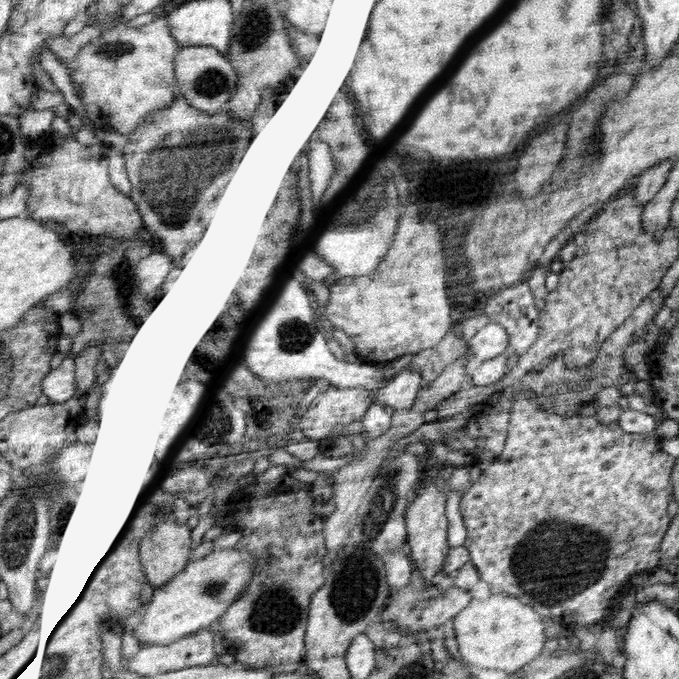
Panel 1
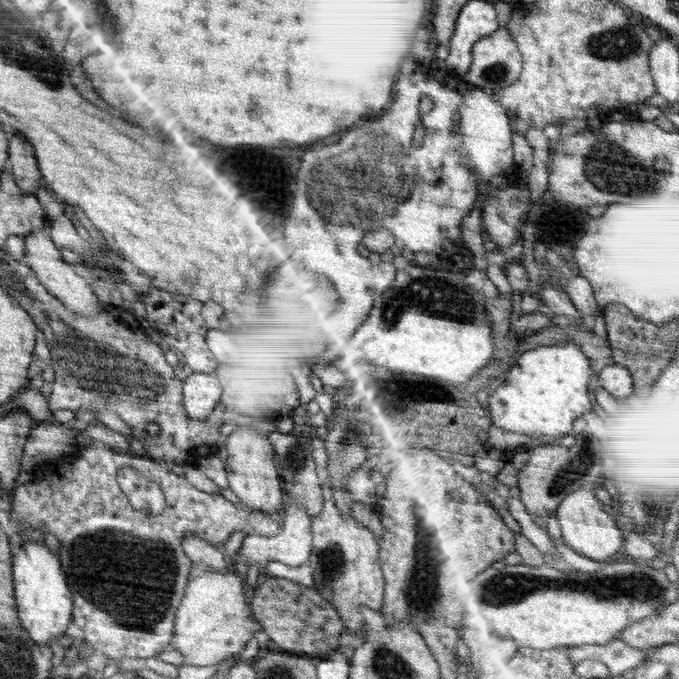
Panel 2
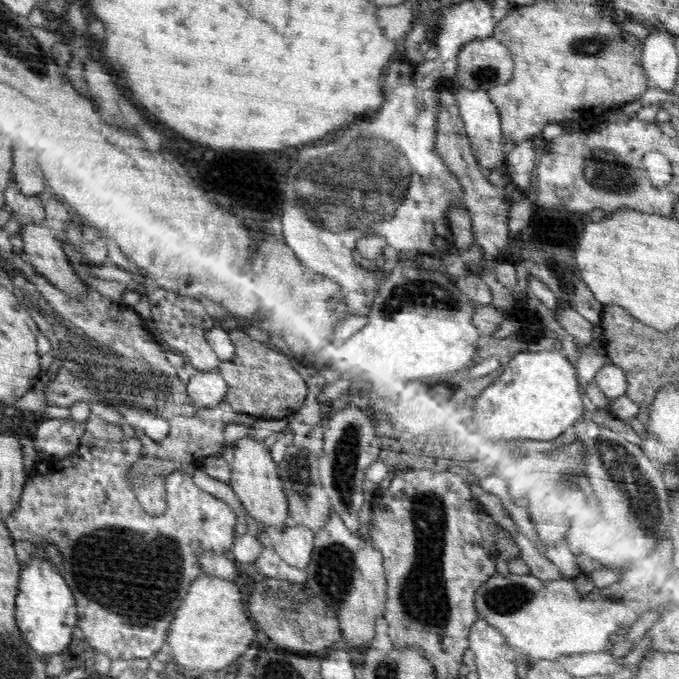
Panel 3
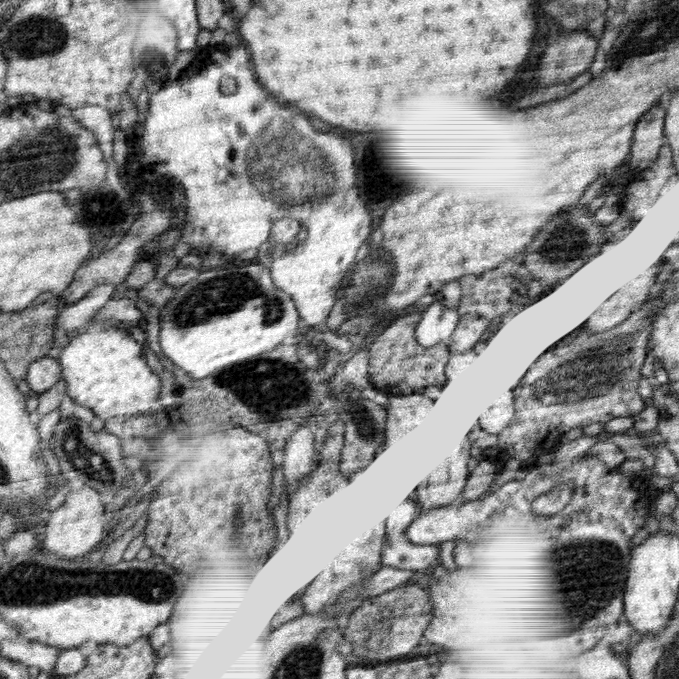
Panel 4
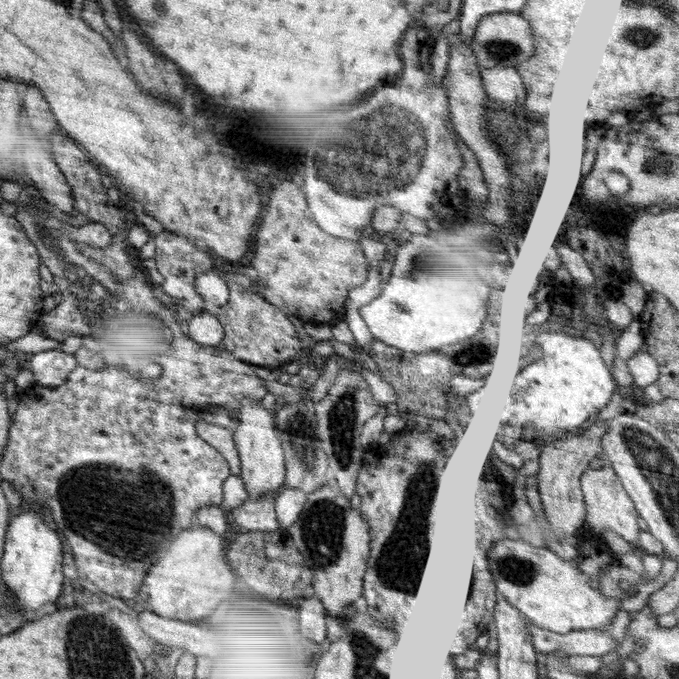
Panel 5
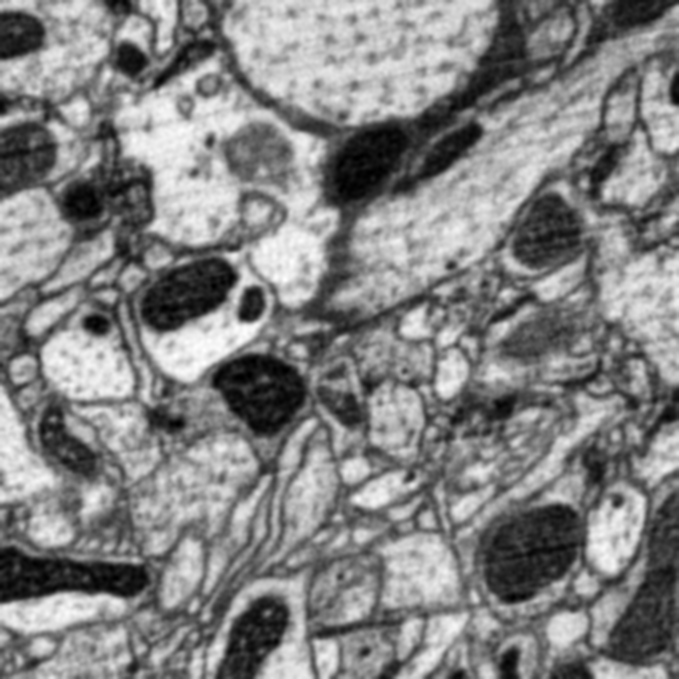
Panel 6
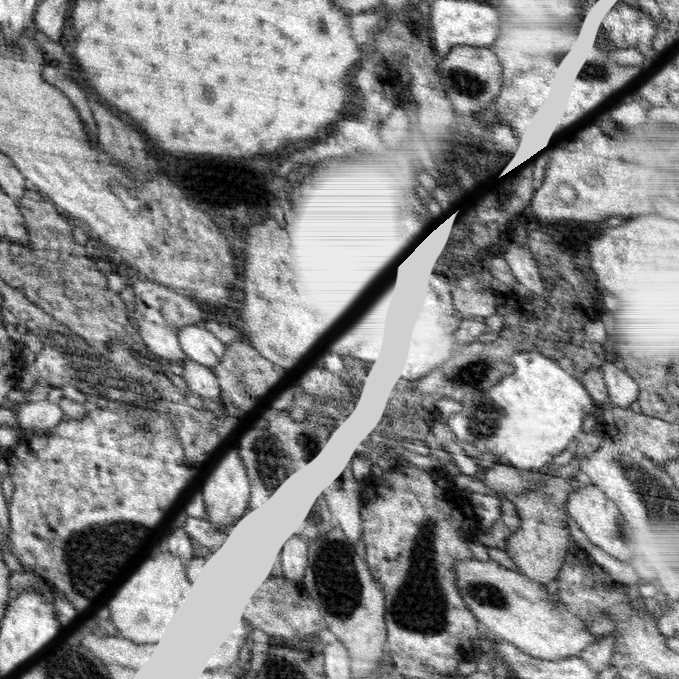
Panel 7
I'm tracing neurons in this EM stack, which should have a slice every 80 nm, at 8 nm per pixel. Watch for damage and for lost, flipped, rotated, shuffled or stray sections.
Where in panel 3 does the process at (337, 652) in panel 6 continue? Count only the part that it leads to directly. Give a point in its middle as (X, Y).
(338, 674)

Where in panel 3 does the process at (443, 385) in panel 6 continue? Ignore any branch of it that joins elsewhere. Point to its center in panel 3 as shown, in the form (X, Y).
(206, 389)

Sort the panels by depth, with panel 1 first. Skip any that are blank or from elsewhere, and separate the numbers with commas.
1, 7, 5, 3, 2, 4, 6

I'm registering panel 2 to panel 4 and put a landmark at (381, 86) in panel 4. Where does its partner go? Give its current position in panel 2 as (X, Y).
(273, 101)

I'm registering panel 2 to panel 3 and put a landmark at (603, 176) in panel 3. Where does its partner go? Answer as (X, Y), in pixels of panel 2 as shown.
(606, 176)

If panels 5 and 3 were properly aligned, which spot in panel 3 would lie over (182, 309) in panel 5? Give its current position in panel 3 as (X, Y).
(184, 366)

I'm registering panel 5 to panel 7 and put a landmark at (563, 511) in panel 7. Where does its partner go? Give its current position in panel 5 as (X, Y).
(575, 486)

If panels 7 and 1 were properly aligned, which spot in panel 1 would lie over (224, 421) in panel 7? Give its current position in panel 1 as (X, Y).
(468, 412)

